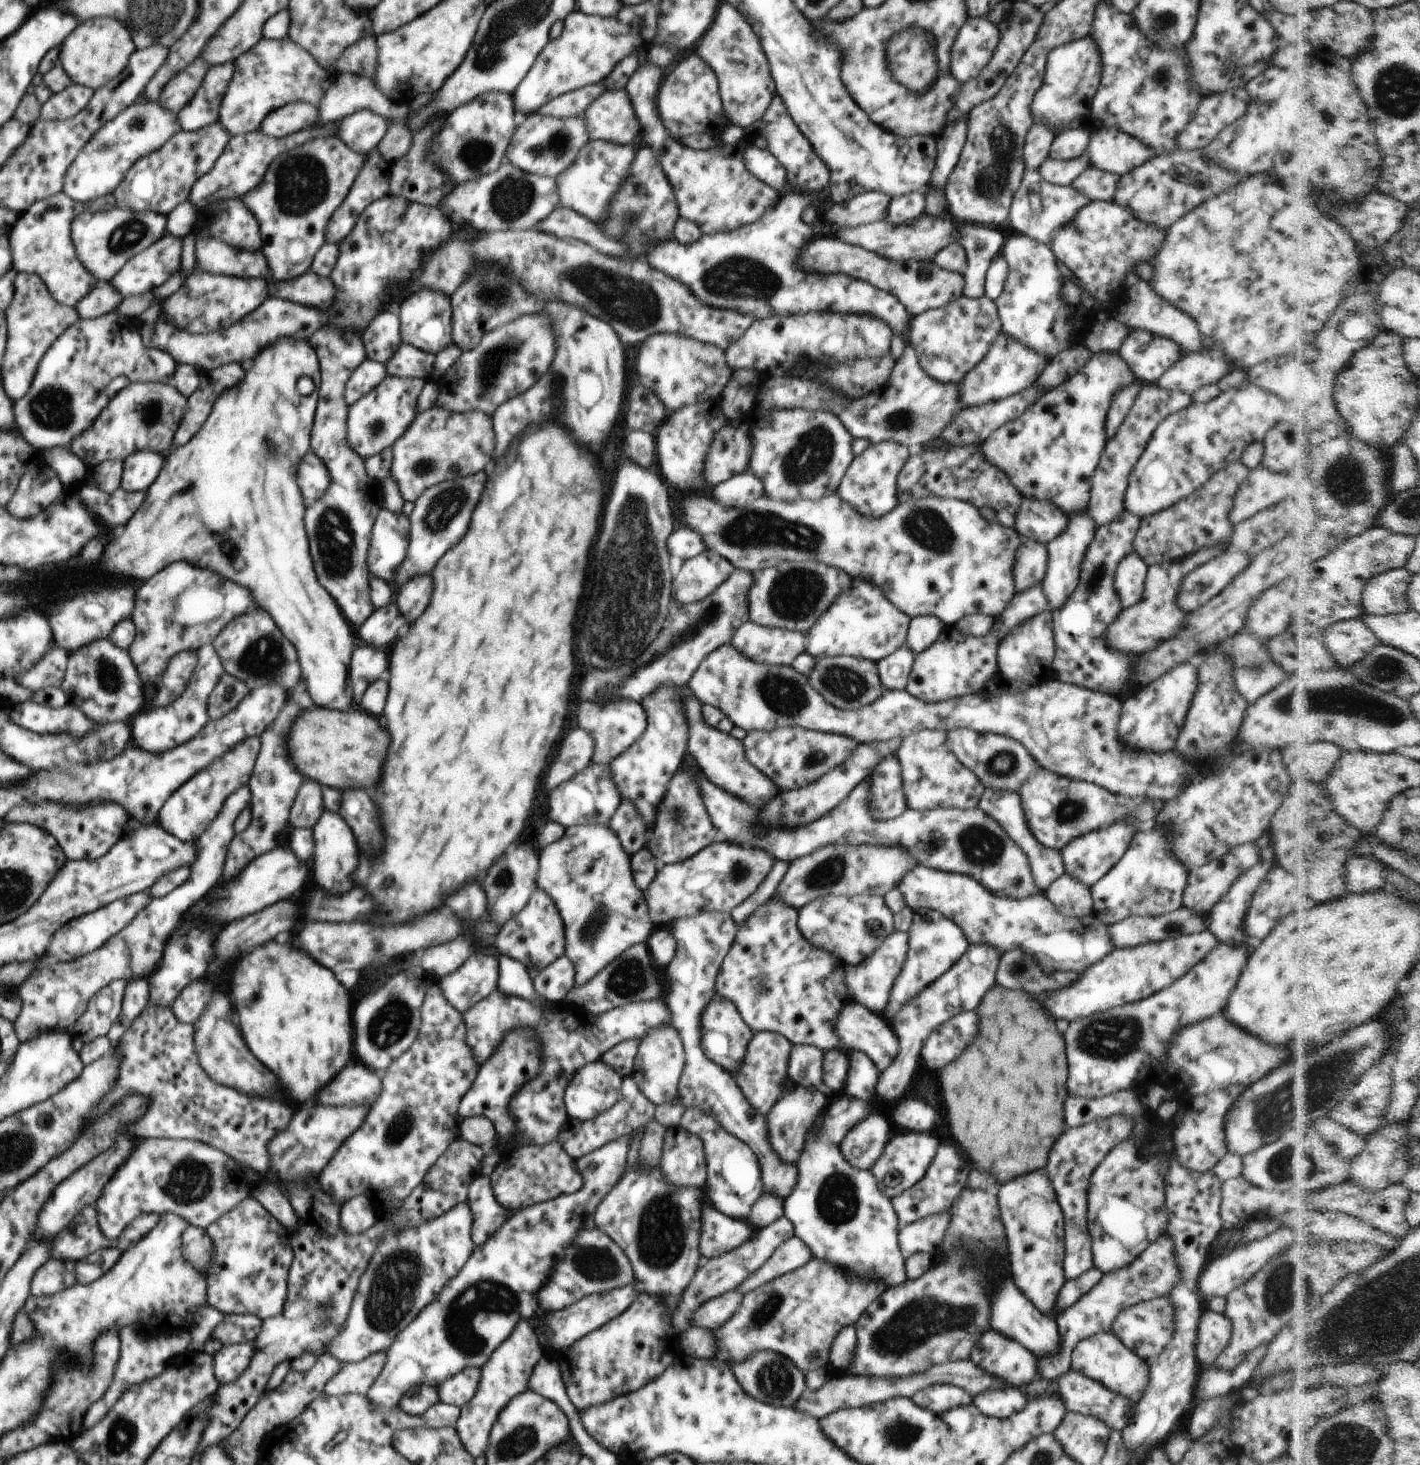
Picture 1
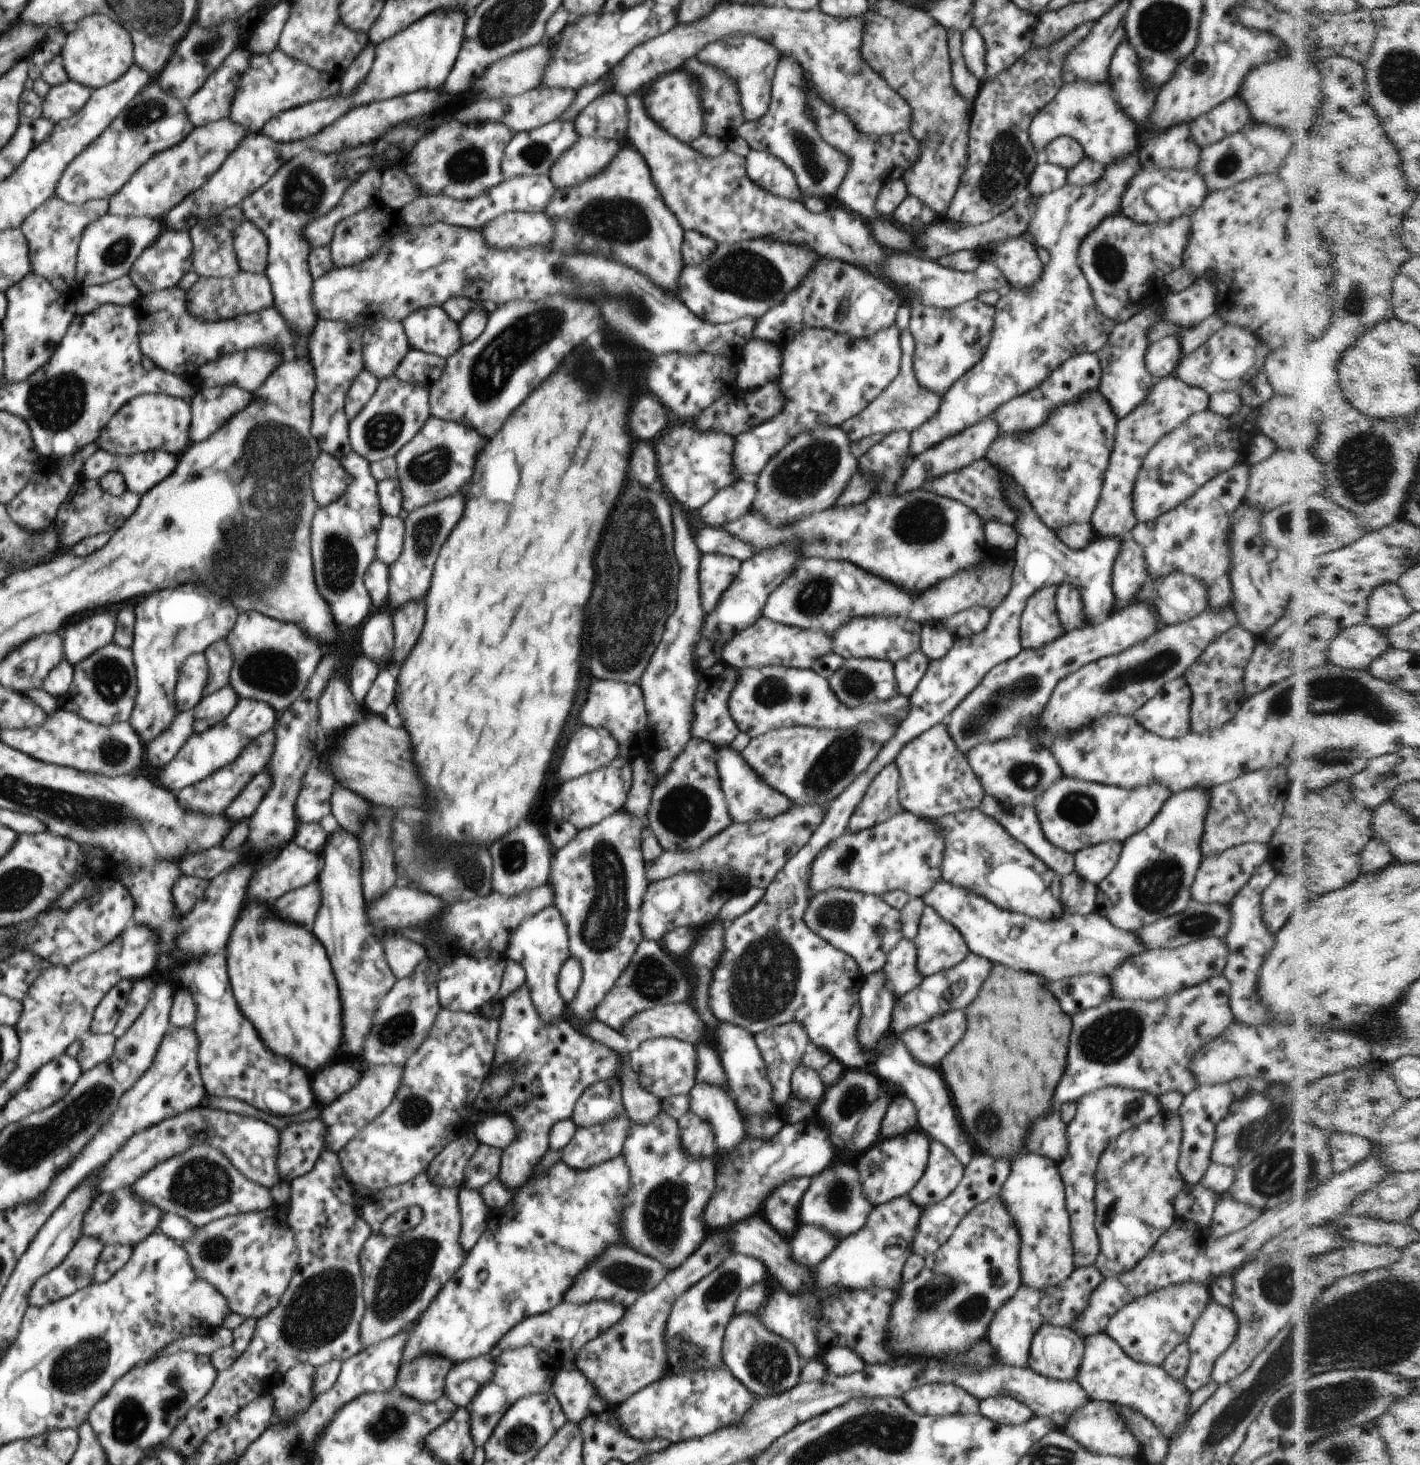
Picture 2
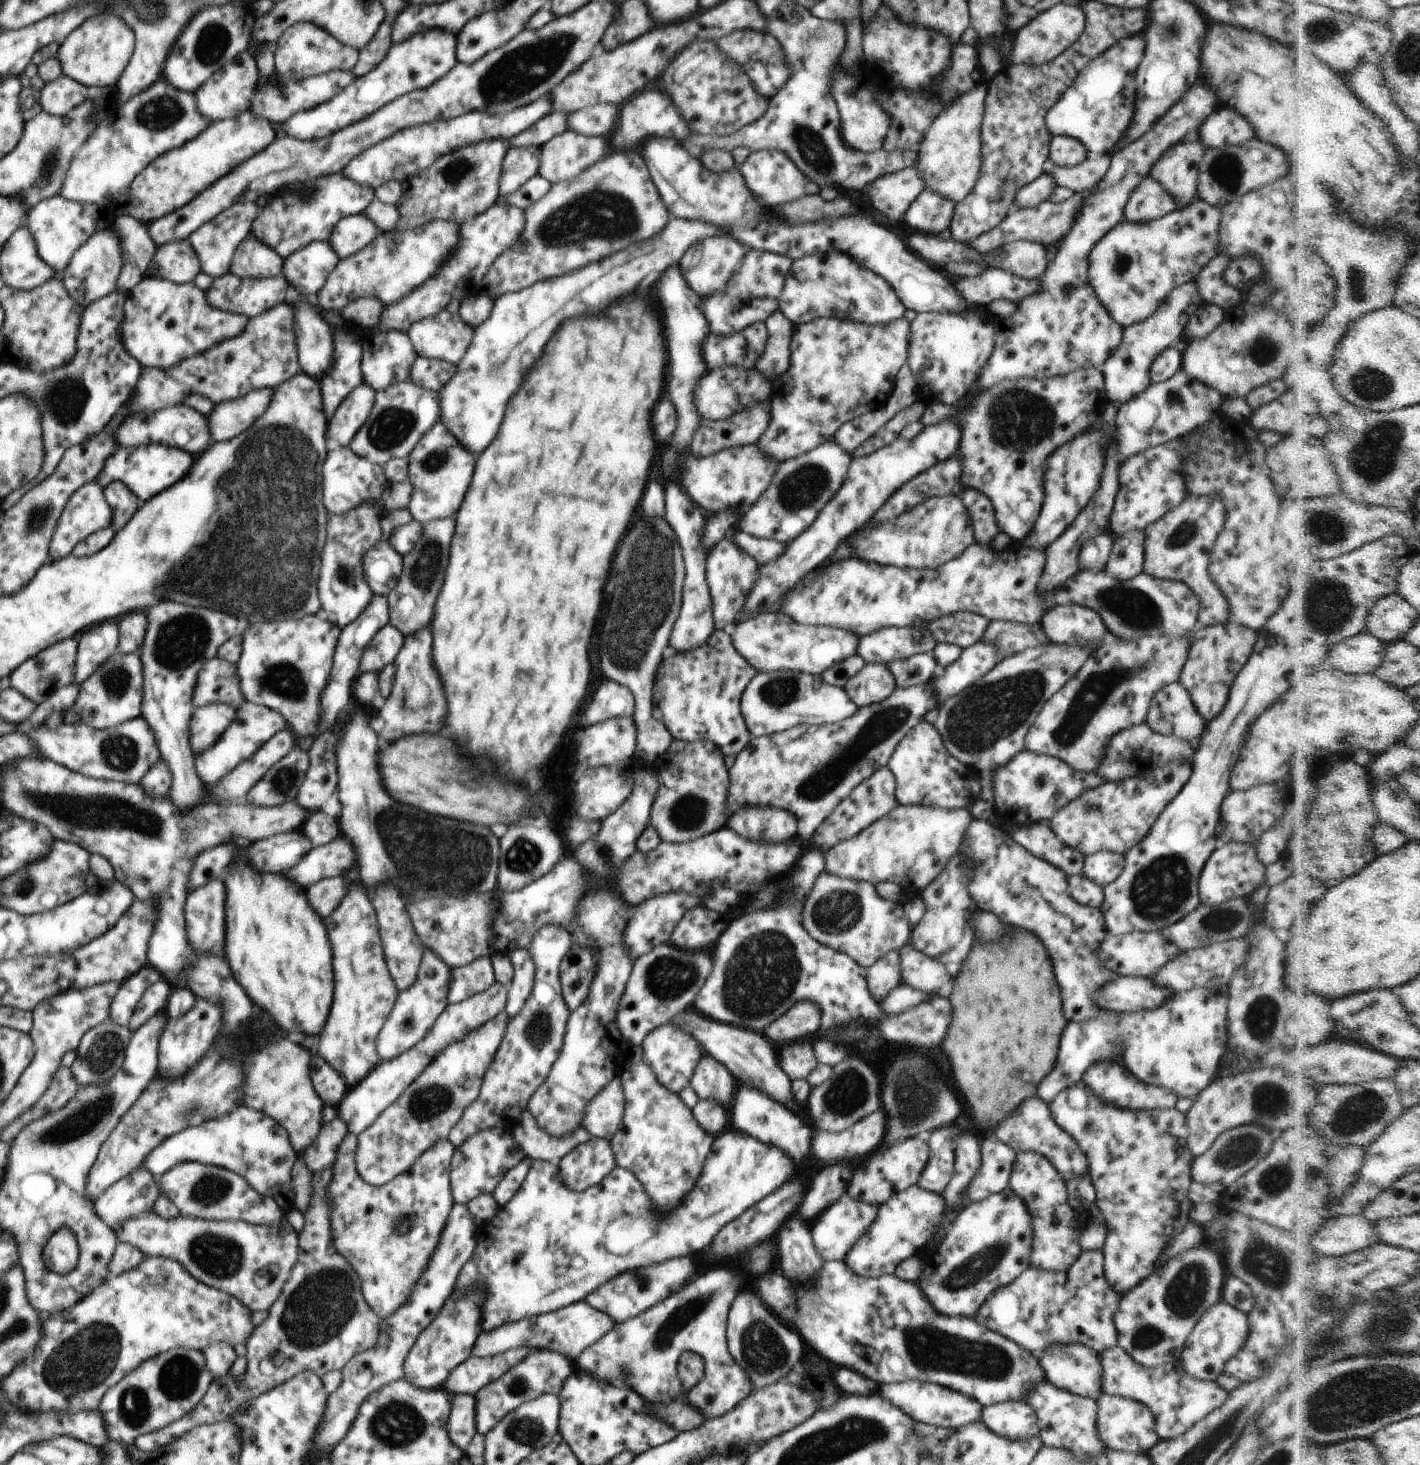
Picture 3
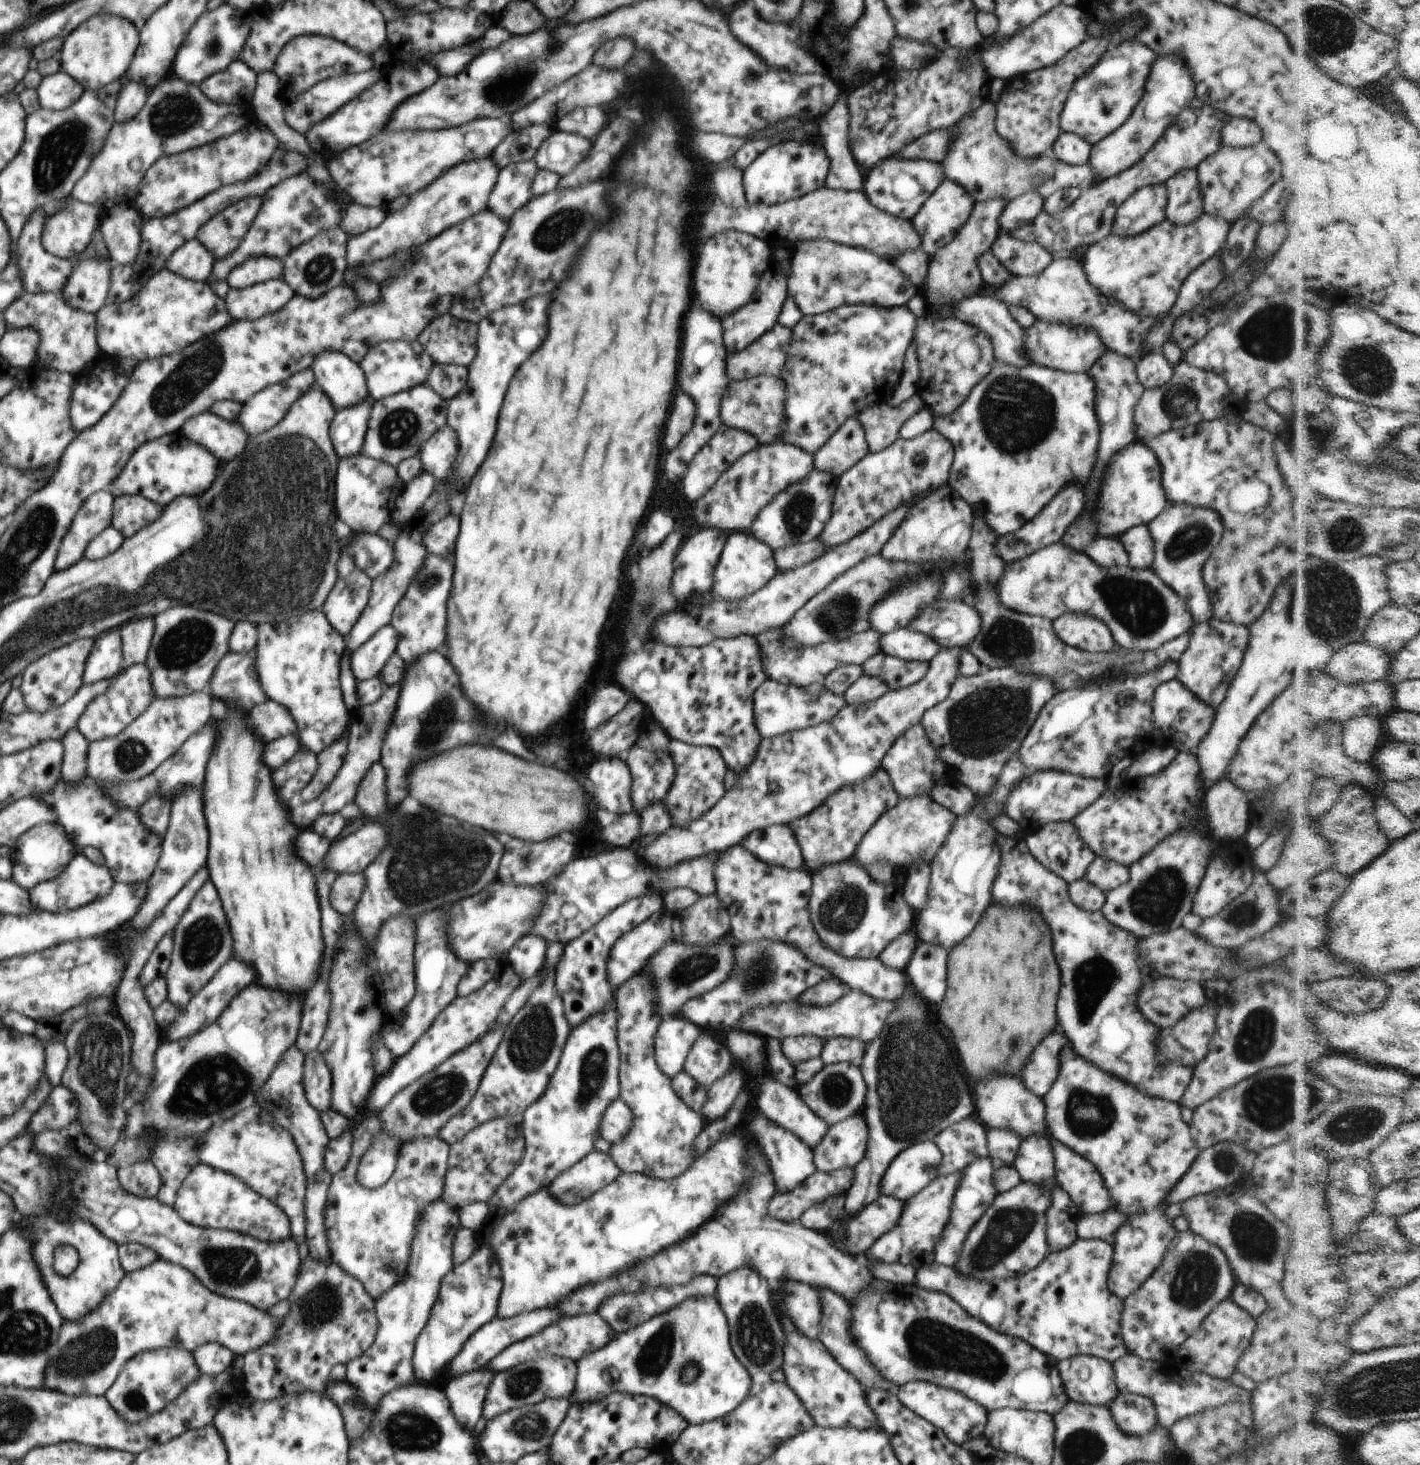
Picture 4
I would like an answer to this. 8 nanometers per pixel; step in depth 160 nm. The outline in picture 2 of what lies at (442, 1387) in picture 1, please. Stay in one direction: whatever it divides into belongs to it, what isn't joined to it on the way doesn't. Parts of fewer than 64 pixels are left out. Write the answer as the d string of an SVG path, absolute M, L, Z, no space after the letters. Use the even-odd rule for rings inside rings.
M493 1353L454 1364L446 1375L446 1395L457 1407L472 1407L483 1391L491 1385L495 1371Z

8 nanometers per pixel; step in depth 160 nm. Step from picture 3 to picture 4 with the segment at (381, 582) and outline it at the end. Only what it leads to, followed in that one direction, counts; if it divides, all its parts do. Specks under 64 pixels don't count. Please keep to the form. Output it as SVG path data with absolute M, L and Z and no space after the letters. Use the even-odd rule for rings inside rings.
M360 533L352 544L354 564L372 581L386 576L394 564L394 546L376 533Z

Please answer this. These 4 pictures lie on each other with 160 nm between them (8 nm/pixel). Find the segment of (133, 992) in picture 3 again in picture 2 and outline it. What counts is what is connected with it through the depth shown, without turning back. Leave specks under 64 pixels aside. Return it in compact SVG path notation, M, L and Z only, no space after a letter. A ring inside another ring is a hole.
M122 979L107 992L95 1010L90 1032L96 1034L113 1032L122 1011L126 1008L132 985L133 981Z

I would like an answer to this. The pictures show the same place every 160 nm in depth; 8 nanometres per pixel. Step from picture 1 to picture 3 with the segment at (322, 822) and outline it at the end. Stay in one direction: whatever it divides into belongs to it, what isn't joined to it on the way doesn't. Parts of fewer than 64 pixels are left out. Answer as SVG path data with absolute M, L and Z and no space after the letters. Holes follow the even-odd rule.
M348 878L348 882L348 896L324 920L332 944L334 998L330 1004L330 1016L320 1032L318 1054L340 1073L350 1090L382 1062L376 1050L376 1039L394 1006L399 990L384 962L374 908L364 888L358 886L352 878Z

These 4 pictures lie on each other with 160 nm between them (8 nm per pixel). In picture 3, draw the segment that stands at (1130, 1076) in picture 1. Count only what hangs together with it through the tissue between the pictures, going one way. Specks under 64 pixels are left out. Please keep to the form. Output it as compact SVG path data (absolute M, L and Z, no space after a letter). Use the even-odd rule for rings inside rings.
M1200 986L1173 994L1162 1008L1157 1008L1152 1012L1144 1012L1144 1009L1136 1014L1106 1011L1102 1016L1087 1020L1084 1024L1070 1022L1060 1036L1060 1048L1058 1048L1058 1058L1056 1058L1054 1070L1038 1084L1038 1096L1044 1102L1052 1102L1058 1092L1081 1080L1084 1071L1089 1069L1093 1062L1102 1059L1109 1061L1118 1059L1142 1082L1171 1090L1179 1098L1194 1100L1202 1089L1213 1082L1216 1070L1219 1068L1219 1061L1226 1050L1226 1017L1227 995L1225 990Z

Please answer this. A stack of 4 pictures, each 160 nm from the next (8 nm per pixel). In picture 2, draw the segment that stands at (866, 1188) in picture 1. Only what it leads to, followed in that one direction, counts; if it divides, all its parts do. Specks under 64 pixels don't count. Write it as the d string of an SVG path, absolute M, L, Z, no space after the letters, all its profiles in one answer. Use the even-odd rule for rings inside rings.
M834 1160L828 1168L822 1171L822 1174L817 1174L810 1180L810 1186L800 1201L800 1220L804 1224L816 1222L816 1226L834 1230L842 1234L842 1238L850 1236L852 1232L856 1232L866 1224L867 1216L874 1207L862 1194L859 1172L854 1163Z

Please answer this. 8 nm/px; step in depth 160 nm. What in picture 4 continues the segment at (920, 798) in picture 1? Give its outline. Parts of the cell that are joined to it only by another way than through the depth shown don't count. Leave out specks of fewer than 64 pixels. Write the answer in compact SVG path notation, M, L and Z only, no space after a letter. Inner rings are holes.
M921 724L912 726L902 734L892 748L888 750L886 756L881 761L881 768L889 775L894 790L901 798L914 798L914 794L932 794L932 786L936 786L938 782L956 786L960 784L956 771L952 771L940 758L936 748L932 746L934 742L930 742L930 736L926 736L926 730Z

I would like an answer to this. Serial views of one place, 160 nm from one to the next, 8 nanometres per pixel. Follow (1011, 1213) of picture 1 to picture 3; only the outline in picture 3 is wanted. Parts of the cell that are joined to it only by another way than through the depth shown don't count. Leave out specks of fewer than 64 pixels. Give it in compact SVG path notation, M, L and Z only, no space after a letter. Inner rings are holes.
M1034 1151L1017 1152L1008 1188L1012 1189L1033 1214L1033 1252L1030 1266L1047 1271L1067 1269L1083 1251L1080 1246L1080 1223L1070 1203L1067 1184L1052 1163Z

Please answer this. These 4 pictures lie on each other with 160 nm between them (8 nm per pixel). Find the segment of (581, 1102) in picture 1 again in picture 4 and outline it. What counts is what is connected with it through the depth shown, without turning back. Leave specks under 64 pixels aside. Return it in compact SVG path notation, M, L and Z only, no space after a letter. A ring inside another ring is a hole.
M618 1098L602 1114L600 1136L610 1145L616 1144L618 1140L622 1140L622 1136L630 1132L630 1128L632 1128L632 1112L626 1102Z

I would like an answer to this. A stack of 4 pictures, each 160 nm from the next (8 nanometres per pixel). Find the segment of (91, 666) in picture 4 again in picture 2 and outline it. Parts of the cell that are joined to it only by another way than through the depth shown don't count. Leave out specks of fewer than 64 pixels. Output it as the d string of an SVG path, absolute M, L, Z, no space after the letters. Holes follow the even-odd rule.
M104 608L74 617L59 632L64 645L65 659L77 665L97 650L114 642L117 628L116 612L118 608Z

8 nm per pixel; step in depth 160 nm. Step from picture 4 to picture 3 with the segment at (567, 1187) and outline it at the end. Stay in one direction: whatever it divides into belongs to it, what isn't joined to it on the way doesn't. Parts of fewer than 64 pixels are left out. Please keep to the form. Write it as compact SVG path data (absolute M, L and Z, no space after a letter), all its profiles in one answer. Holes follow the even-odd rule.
M584 1135L573 1149L561 1158L560 1180L571 1191L583 1191L599 1182L618 1166L611 1143L606 1139Z

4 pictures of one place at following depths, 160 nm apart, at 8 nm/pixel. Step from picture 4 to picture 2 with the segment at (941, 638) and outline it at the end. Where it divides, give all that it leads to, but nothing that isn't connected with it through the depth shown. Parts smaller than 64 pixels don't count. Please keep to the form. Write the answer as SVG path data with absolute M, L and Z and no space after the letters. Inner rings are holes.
M986 607L969 608L942 621L954 638L964 638L982 632L989 623L991 612Z

